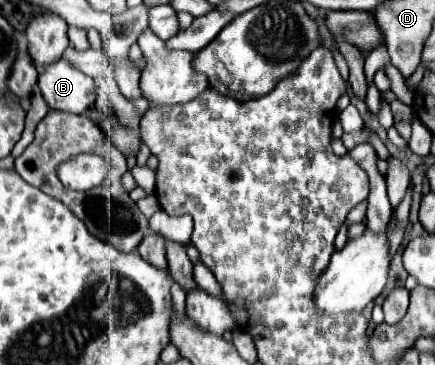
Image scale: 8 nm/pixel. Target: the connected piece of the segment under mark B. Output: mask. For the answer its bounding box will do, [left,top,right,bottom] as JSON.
[39,59,99,113]

